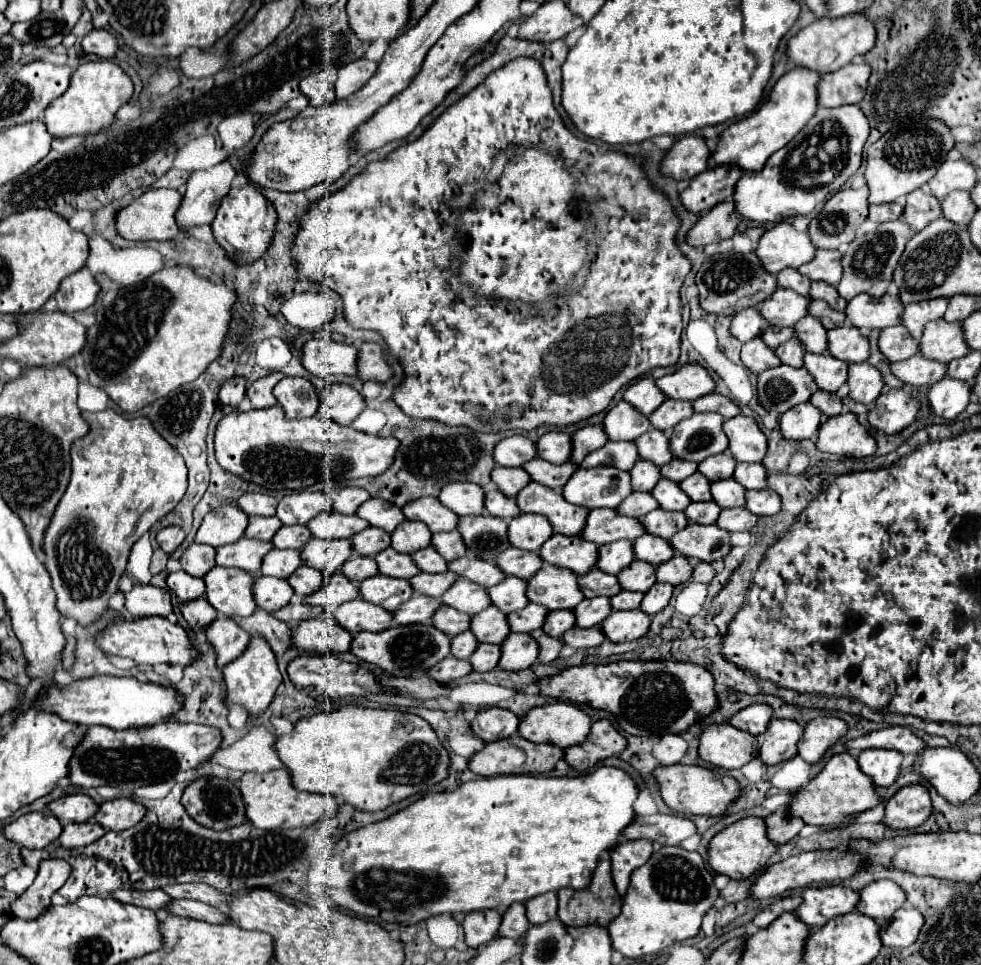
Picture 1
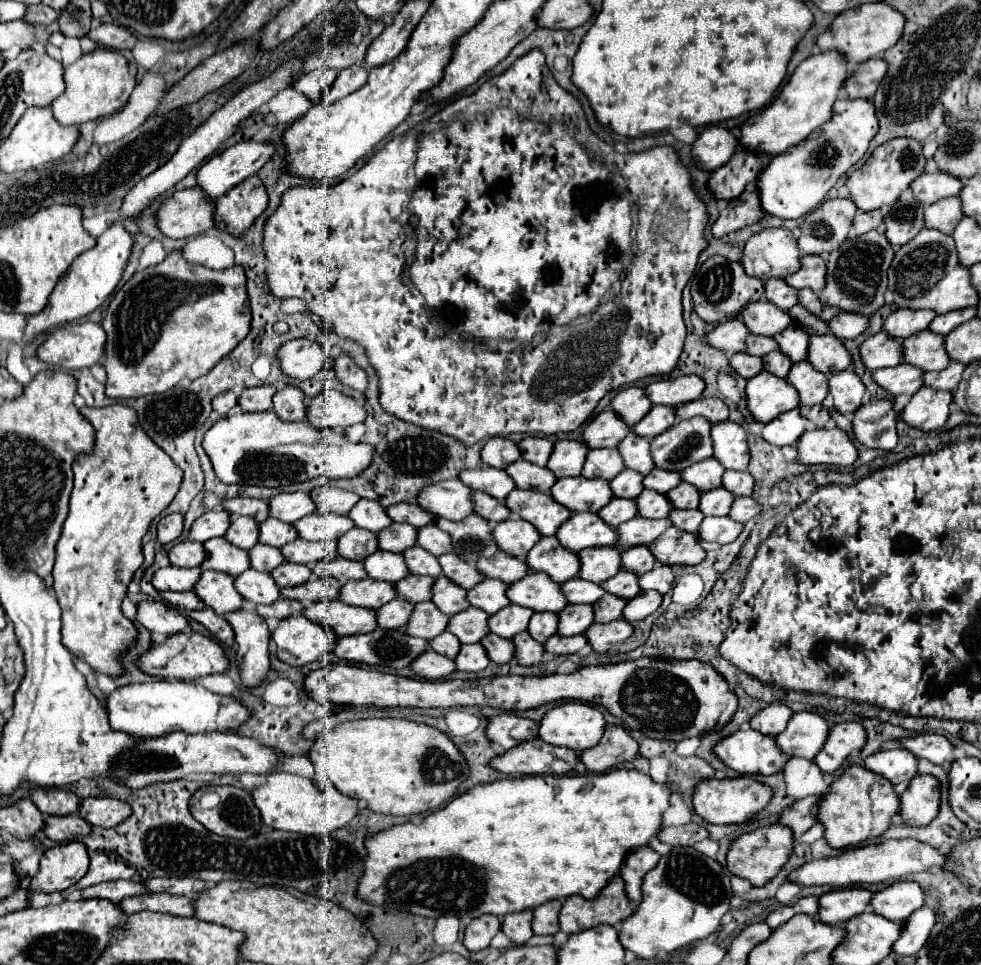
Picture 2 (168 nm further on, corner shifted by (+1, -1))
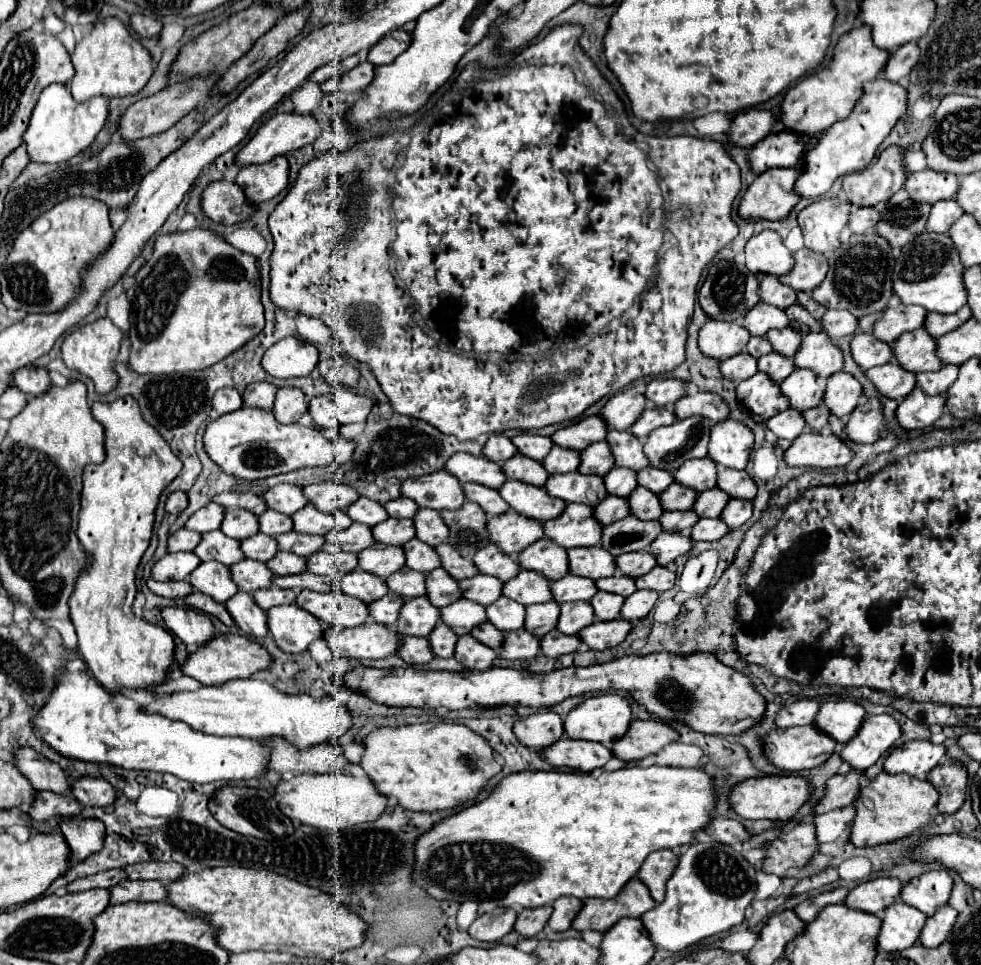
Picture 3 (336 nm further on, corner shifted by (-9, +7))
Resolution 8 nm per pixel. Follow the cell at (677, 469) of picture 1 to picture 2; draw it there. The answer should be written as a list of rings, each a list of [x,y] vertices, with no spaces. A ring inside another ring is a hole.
[[[653,468],[645,478],[643,478],[643,486],[645,488],[649,488],[649,490],[655,490],[655,492],[661,492],[661,494],[665,494],[665,492],[669,492],[671,488],[675,488],[679,482],[681,482],[681,478],[679,478],[681,474],[677,472],[661,472],[659,468]]]

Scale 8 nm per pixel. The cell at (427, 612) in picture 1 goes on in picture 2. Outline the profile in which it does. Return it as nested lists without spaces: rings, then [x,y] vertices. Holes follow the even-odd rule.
[[[393,598],[385,606],[377,608],[377,626],[387,630],[401,628],[405,620],[409,620],[409,612],[413,612],[413,604],[401,598]]]

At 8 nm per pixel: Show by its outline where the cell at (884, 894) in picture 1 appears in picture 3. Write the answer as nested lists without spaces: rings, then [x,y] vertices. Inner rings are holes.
[[[931,870],[903,884],[903,892],[899,894],[899,900],[931,916],[937,906],[947,904],[951,894],[951,884],[953,878],[949,876],[947,870]]]

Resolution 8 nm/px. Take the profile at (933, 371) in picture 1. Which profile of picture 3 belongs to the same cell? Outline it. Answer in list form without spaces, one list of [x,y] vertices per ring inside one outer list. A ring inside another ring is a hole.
[[[889,362],[889,364],[883,364],[883,366],[875,366],[875,368],[867,370],[865,374],[877,386],[877,390],[883,396],[895,398],[899,402],[907,394],[911,394],[913,388],[917,386],[915,374],[899,368],[899,364],[895,364],[895,362]]]

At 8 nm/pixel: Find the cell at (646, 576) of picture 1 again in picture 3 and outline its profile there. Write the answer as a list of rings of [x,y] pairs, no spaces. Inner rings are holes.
[[[609,576],[609,578],[601,578],[595,582],[599,590],[605,590],[605,592],[615,592],[615,594],[621,594],[621,596],[631,596],[637,588],[635,588],[635,578],[631,576]]]

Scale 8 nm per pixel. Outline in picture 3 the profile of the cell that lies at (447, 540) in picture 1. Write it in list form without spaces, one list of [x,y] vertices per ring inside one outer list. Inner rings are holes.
[[[419,508],[419,512],[413,518],[417,538],[429,546],[437,546],[441,542],[447,542],[449,528],[443,524],[443,518],[435,510]]]

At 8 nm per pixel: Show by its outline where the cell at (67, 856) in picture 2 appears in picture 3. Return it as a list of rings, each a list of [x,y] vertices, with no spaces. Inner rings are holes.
[[[73,818],[67,822],[61,822],[61,834],[65,836],[65,842],[71,850],[69,860],[81,862],[103,848],[105,826],[99,820]]]

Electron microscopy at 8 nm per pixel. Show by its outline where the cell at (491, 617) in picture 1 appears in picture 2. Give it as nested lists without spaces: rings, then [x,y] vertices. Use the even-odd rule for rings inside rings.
[[[471,606],[471,608],[461,610],[461,612],[457,612],[449,618],[447,632],[455,634],[461,644],[479,642],[483,636],[489,634],[487,618],[489,618],[489,614],[485,614],[479,608]]]

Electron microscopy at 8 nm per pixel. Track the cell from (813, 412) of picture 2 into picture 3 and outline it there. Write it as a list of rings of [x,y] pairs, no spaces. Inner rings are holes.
[[[819,404],[807,412],[803,412],[807,424],[811,426],[811,430],[815,432],[821,432],[825,428],[825,424],[829,422],[829,416],[831,416],[831,410],[825,406],[825,404]]]

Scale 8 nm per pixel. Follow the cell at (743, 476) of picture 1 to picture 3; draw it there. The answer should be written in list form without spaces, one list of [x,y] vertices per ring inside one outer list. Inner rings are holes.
[[[719,468],[719,484],[717,486],[733,498],[751,500],[757,494],[757,484],[745,470],[735,472],[731,468]]]

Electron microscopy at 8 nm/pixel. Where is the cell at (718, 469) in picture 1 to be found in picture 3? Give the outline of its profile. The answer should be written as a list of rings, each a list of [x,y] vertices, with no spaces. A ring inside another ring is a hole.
[[[701,458],[701,460],[687,460],[677,472],[675,480],[697,490],[709,490],[717,486],[717,464],[711,458]]]

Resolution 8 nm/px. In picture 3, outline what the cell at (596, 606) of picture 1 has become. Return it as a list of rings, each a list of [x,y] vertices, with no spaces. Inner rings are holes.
[[[575,602],[575,604],[561,604],[561,616],[557,630],[563,634],[579,634],[585,626],[595,622],[595,614],[591,612],[589,602]]]

